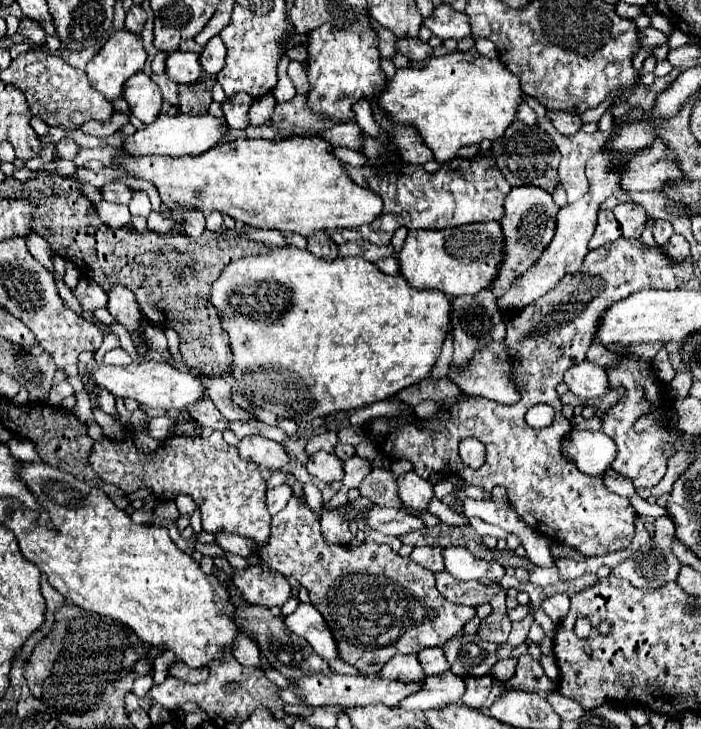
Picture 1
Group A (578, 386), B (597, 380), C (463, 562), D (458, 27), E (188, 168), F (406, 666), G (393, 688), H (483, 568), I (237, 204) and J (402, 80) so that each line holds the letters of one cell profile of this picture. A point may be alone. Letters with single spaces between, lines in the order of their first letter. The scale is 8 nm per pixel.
A B
C H
D
E I
F
G
J

